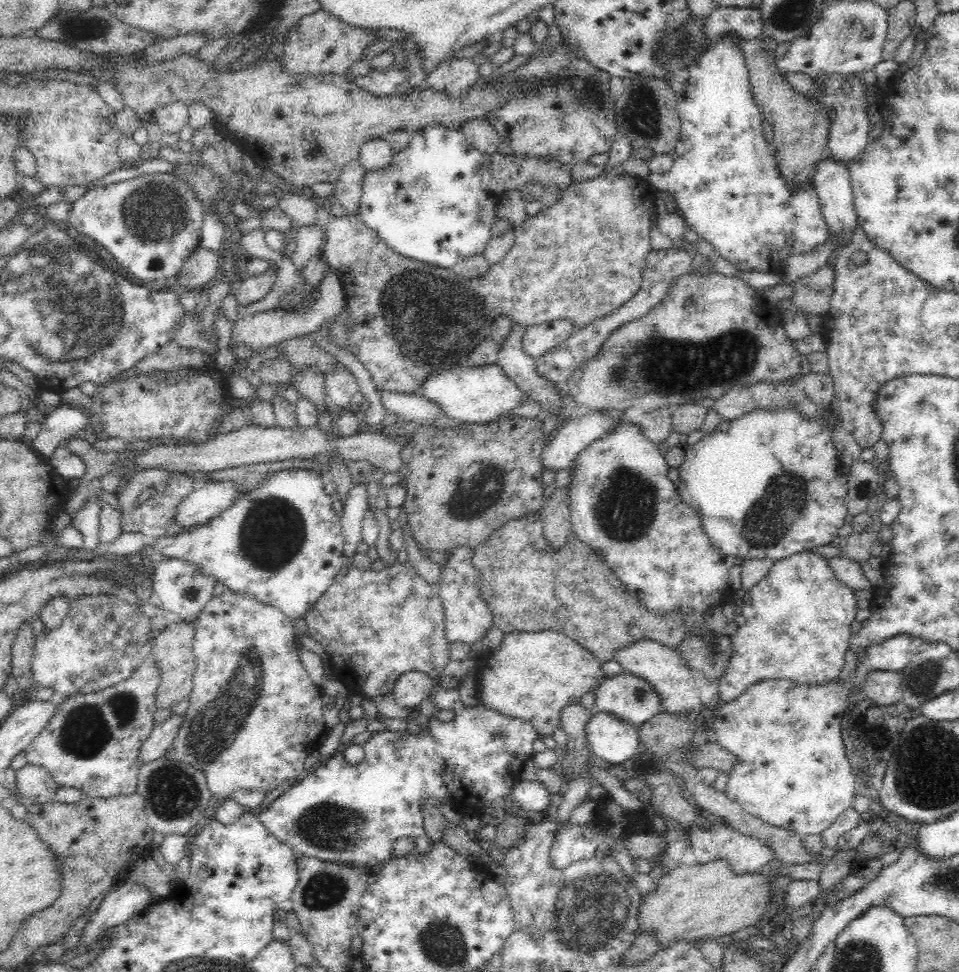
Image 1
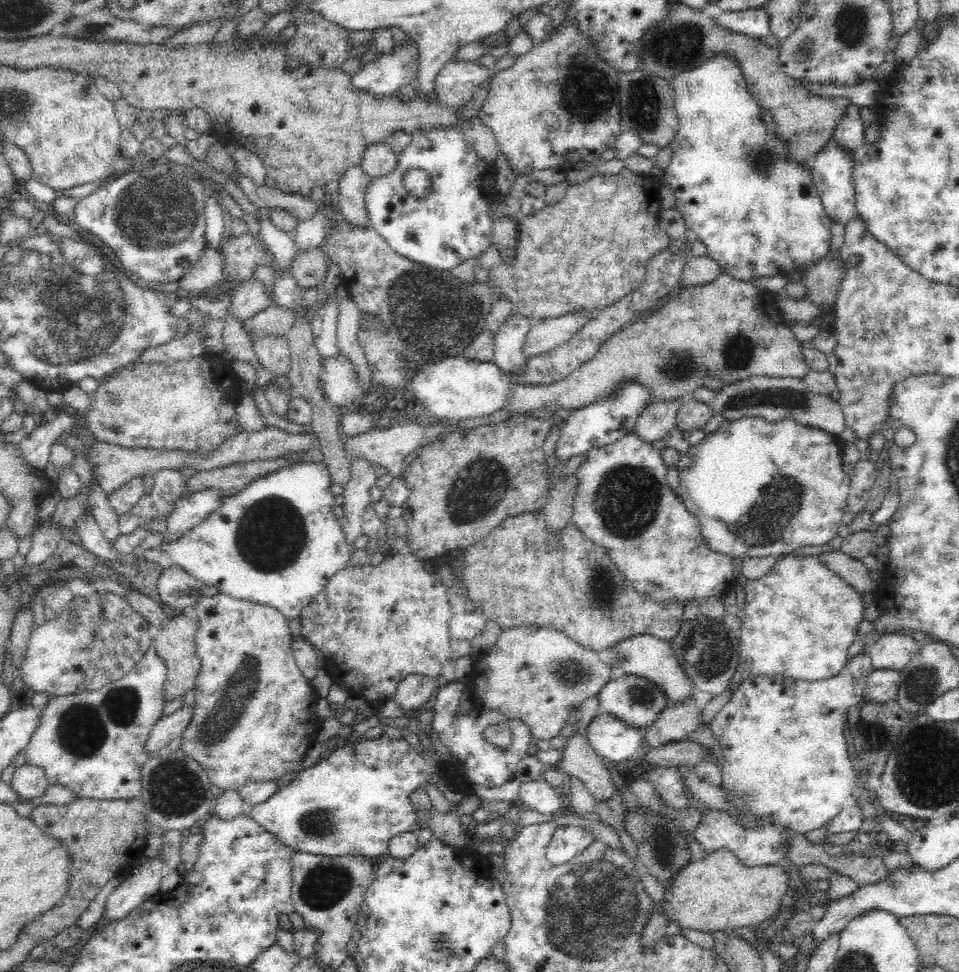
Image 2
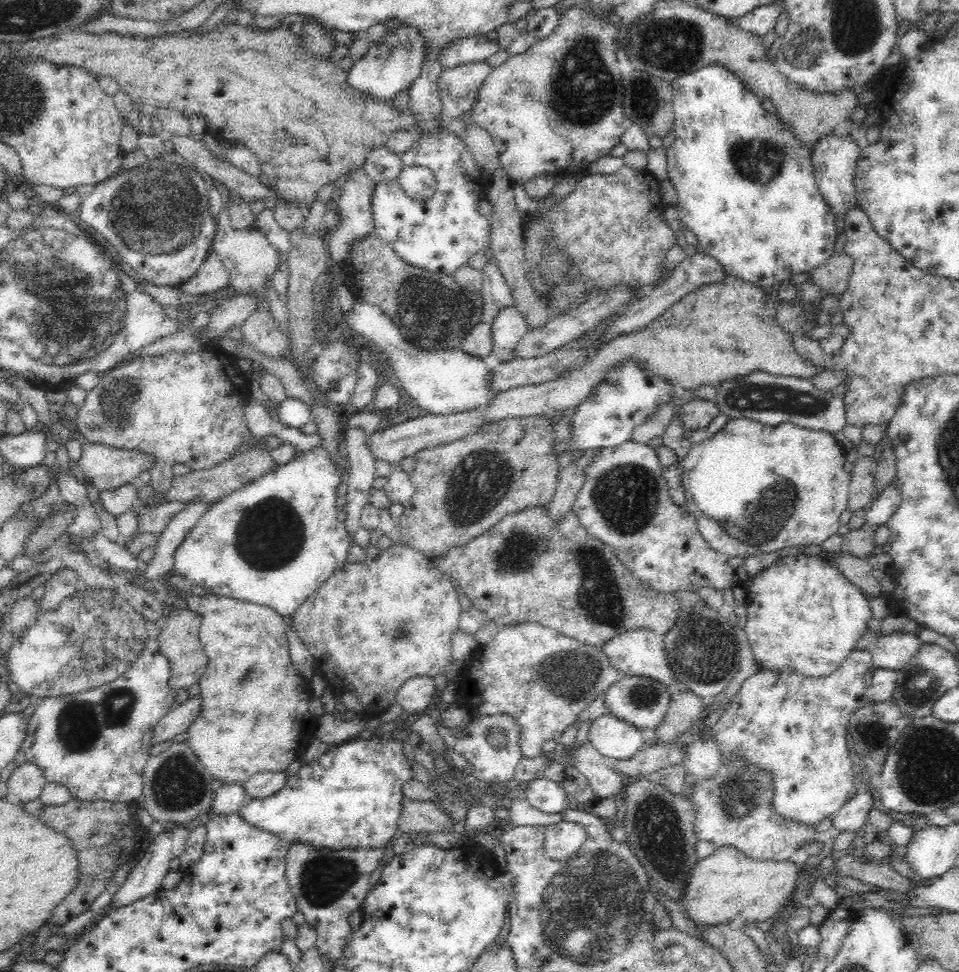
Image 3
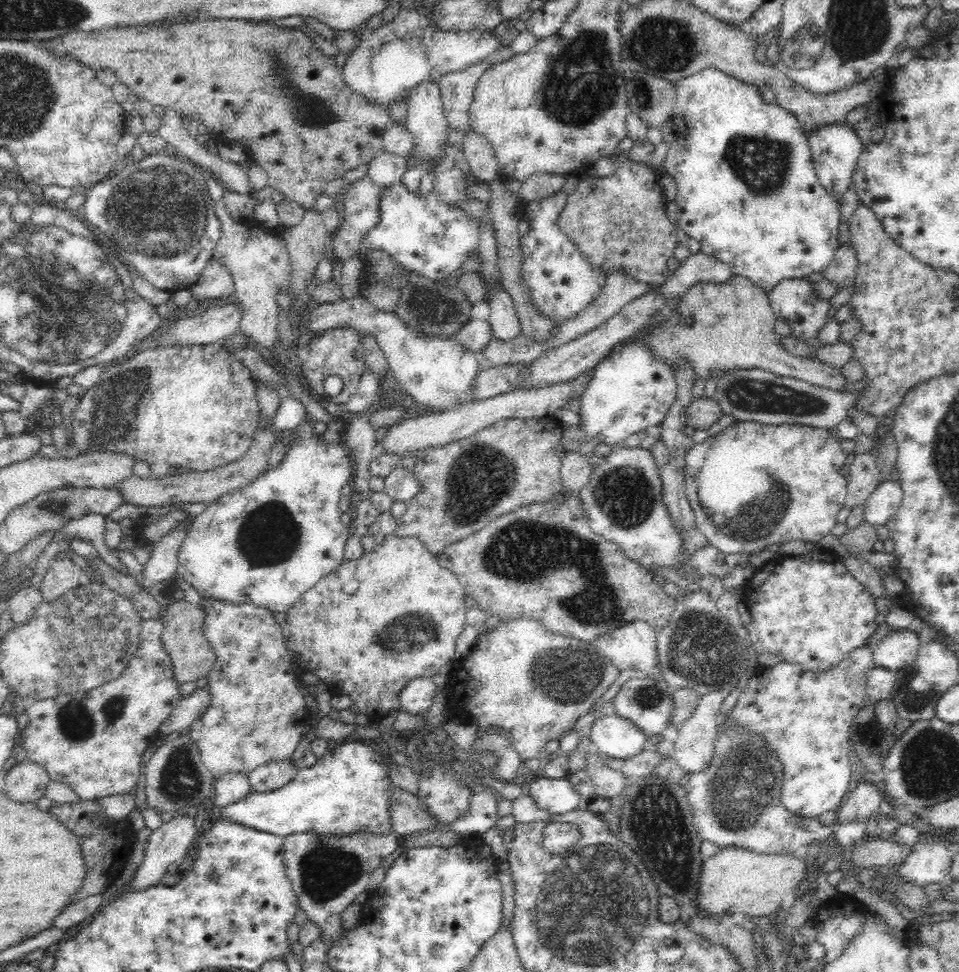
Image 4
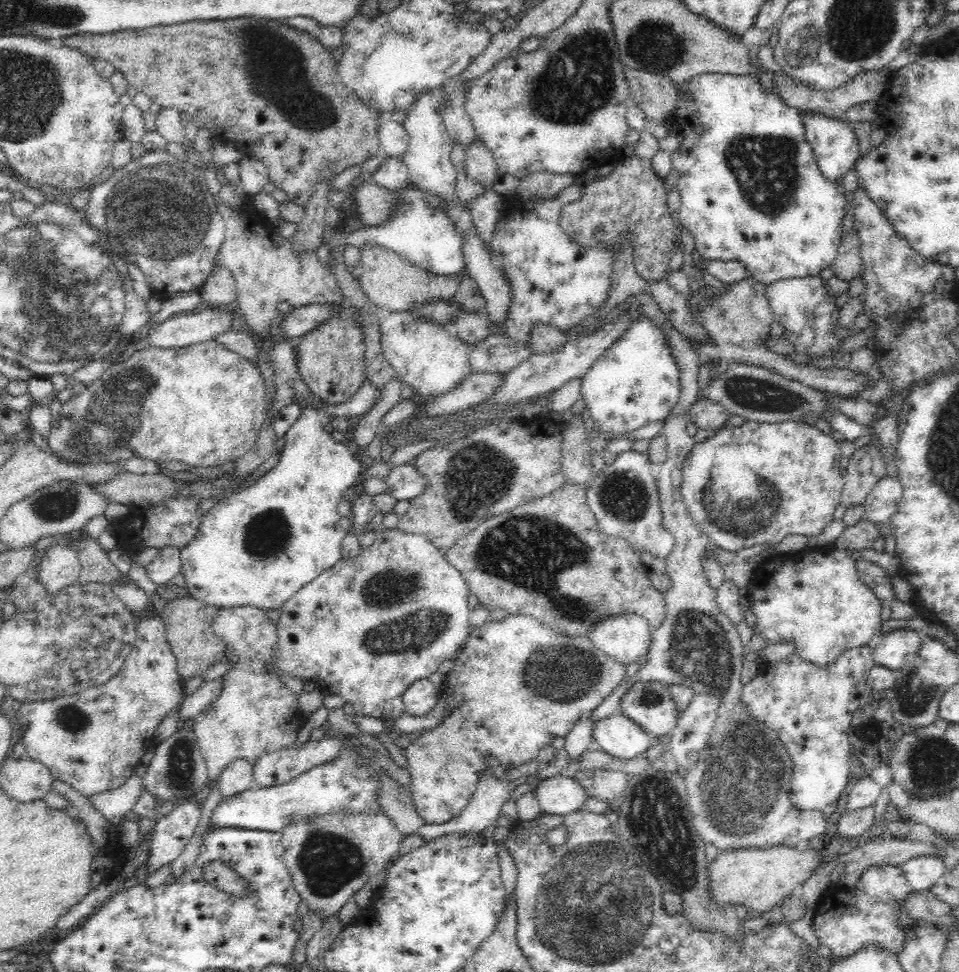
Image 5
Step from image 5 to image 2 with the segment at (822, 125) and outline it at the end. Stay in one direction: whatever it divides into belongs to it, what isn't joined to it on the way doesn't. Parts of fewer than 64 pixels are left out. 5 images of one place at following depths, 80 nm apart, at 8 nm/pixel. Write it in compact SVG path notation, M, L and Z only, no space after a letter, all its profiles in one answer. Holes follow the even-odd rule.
M838 145L832 148L822 149L818 155L814 156L811 168L811 179L816 185L816 190L820 195L824 213L833 223L839 222L844 227L850 222L857 214L855 209L855 192L852 182L852 159L848 151L842 151Z

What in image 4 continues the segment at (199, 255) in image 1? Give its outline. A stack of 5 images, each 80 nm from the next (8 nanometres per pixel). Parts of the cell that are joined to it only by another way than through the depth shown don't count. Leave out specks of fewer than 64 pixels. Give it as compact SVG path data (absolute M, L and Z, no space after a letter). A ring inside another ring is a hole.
M212 256L196 282L188 286L188 291L192 293L194 300L198 303L203 298L220 298L230 296L234 292L234 283L231 272Z

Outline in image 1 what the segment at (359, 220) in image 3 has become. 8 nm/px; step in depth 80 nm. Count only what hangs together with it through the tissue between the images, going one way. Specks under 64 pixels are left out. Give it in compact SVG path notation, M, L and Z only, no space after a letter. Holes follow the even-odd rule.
M359 159L350 160L344 166L340 177L333 183L334 201L345 208L346 214L357 215L365 172Z

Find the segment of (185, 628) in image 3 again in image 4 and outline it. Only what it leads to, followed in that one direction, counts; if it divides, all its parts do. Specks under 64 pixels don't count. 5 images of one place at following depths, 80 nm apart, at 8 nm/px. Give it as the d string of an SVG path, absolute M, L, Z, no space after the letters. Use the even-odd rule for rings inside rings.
M187 601L168 603L162 613L163 631L160 642L164 651L172 661L173 675L178 686L185 682L195 682L206 677L216 661L216 654L210 649L210 643L202 635L204 626L204 609L200 605L190 604Z

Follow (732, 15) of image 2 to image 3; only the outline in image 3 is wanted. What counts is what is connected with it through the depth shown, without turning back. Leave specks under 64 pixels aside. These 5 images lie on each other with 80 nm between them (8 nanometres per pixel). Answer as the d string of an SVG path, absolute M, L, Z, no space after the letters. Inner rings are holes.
M774 1L772 4L754 8L742 16L734 16L728 20L737 28L763 38L773 31L780 10L782 10L781 1Z

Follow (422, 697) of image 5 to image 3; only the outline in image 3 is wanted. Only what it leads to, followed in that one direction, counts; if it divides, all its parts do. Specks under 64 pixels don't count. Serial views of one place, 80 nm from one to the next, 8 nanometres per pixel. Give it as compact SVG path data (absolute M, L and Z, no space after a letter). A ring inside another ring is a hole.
M426 675L413 676L399 687L395 702L403 708L404 714L413 718L420 710L431 708L436 692L438 689L432 678Z

